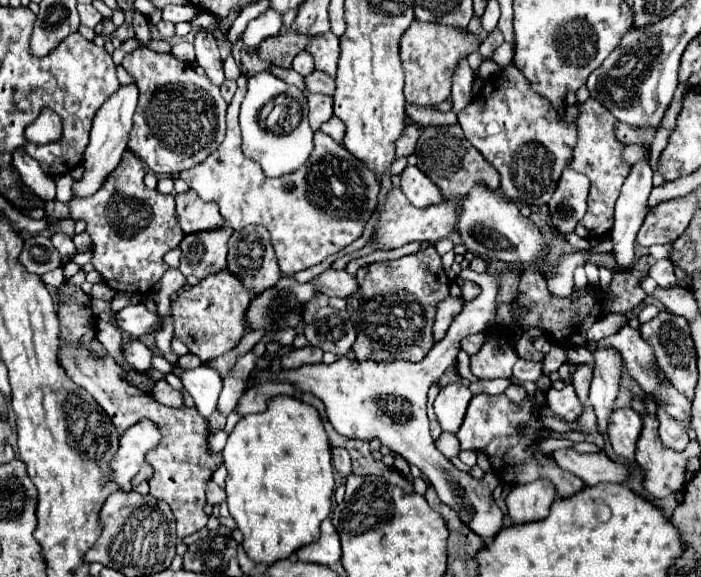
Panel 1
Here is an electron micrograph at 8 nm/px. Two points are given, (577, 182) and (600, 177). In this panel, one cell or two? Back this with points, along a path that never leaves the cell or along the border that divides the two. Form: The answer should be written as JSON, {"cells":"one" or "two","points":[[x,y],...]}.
{"cells":"two","points":[[569,166],[576,172],[584,173],[590,179],[586,213],[575,227],[575,232]]}

